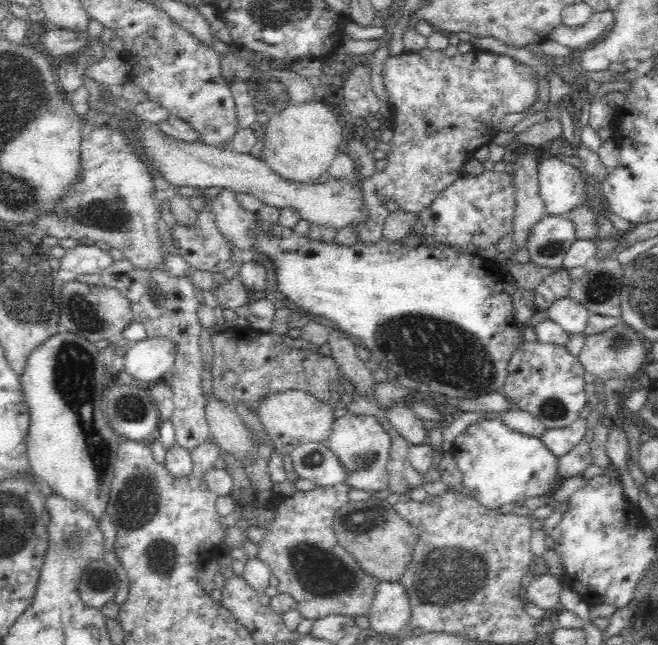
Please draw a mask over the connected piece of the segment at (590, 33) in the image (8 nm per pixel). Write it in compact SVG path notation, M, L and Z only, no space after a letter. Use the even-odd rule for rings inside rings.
M610 10L593 12L590 19L584 24L571 27L562 23L558 28L552 30L546 39L554 40L554 42L570 48L572 50L571 59L574 59L576 55L590 46L590 42L600 38L602 32L614 21L613 12Z

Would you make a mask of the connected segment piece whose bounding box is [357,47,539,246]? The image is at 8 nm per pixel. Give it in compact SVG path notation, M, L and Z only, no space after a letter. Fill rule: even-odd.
M424 47L421 51L412 52L404 51L402 54L396 56L390 56L384 62L382 66L381 75L383 78L384 89L388 95L388 104L392 105L392 112L388 118L387 126L391 128L393 137L389 144L391 145L391 151L386 157L388 158L388 165L382 171L374 171L368 178L360 179L360 187L364 198L364 205L370 213L370 220L366 220L366 223L362 223L362 228L359 228L359 236L357 241L366 244L367 246L374 246L378 244L382 237L384 222L388 217L388 210L385 208L383 201L386 198L392 198L394 202L398 203L398 211L406 214L418 214L422 212L424 208L431 206L435 200L435 196L438 196L438 192L442 192L442 188L446 188L461 176L463 173L460 171L460 166L464 164L468 159L472 158L474 152L482 146L487 146L492 142L493 137L498 131L498 126L506 116L506 114L514 114L514 112L522 112L530 108L536 98L538 98L538 74L534 72L530 67L524 65L522 61L514 59L508 55L494 53L492 51L486 51L479 48L470 48L464 54L456 53L450 57L444 55L441 50L431 50L428 47Z

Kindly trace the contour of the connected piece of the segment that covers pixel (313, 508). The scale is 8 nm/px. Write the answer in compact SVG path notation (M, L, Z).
M346 484L336 486L316 487L308 492L297 491L289 498L277 498L279 505L269 505L274 513L274 520L267 526L266 536L259 544L257 557L266 563L271 570L271 576L279 580L279 592L291 594L296 601L296 609L303 618L318 620L330 615L344 615L345 617L369 618L373 607L374 595L379 580L368 572L364 572L358 561L339 542L333 531L336 511L349 501L349 491Z

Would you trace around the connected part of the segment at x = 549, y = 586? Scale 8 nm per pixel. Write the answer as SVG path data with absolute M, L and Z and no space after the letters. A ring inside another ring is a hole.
M551 573L534 575L523 592L525 600L545 611L560 606L560 595L560 580Z

